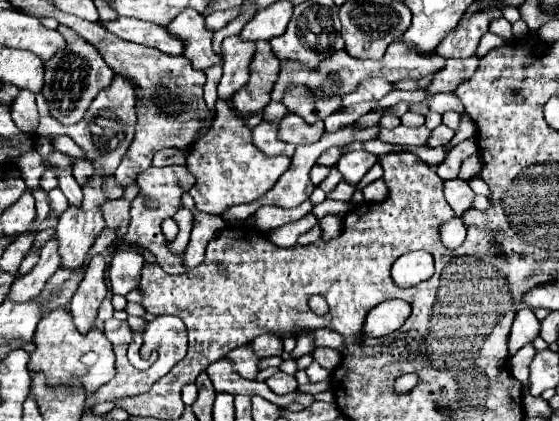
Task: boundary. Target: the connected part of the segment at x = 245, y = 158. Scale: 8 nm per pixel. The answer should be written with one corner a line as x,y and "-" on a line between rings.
217,100
215,104
213,126
191,146
185,160
185,168
197,178
189,194
195,200
195,208
207,214
221,214
231,206
259,200
275,186
279,176
285,174
289,166
291,158
287,156
261,154
251,144
251,130
245,126
241,118
233,114
233,108
221,100

